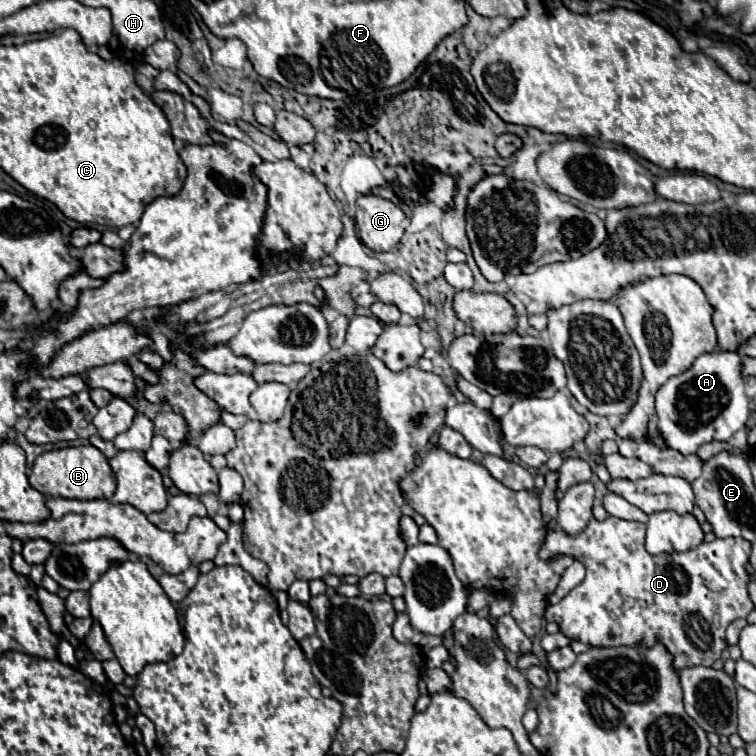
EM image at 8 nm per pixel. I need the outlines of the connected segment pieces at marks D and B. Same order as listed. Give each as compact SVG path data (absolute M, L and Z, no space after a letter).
M607 517L605 521L597 521L597 519L591 519L589 525L579 533L579 535L569 535L565 533L563 529L559 527L553 527L549 533L547 533L547 539L543 543L543 549L541 549L541 557L543 559L549 559L553 557L553 553L565 553L565 555L571 555L573 559L581 561L585 565L585 579L583 583L579 583L577 587L573 587L559 603L555 605L547 605L545 609L545 619L547 621L555 621L559 625L559 631L569 637L569 639L577 639L581 643L587 643L591 647L615 647L615 645L655 645L657 641L661 641L667 651L673 655L675 659L675 669L685 669L685 667L693 667L693 665L703 665L703 667L711 667L719 657L721 657L721 651L727 647L727 641L725 641L725 629L731 621L735 621L737 617L747 617L751 611L753 611L753 605L751 605L751 599L747 595L747 583L749 583L749 573L745 571L745 563L749 559L749 553L751 553L751 543L749 541L743 541L741 537L727 537L727 539L715 539L711 543L701 543L697 545L695 549L691 551L683 551L683 553L661 553L661 555L649 555L643 547L645 543L645 525L643 523L637 523L637 521L625 521L625 519L619 519L619 517Z
M93 445L51 449L41 453L29 475L33 489L45 497L63 497L63 499L111 499L115 493L115 475L111 473L109 459Z

